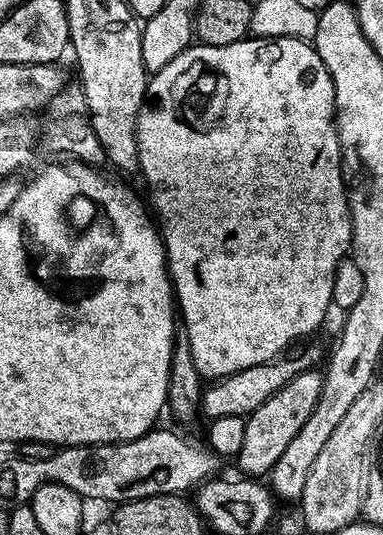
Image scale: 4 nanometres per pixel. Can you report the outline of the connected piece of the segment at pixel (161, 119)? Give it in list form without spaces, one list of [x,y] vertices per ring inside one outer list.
[[[264,37],[244,39],[228,45],[188,45],[181,55],[177,55],[177,59],[167,63],[161,71],[150,74],[147,100],[139,112],[138,143],[138,172],[143,173],[148,187],[152,189],[154,212],[161,226],[163,248],[167,250],[181,325],[188,331],[193,363],[200,376],[203,379],[218,379],[240,373],[249,367],[266,365],[284,351],[290,350],[298,337],[317,332],[319,324],[327,317],[327,309],[332,308],[333,275],[351,248],[351,210],[339,152],[339,131],[335,127],[333,79],[329,71],[325,71],[325,63],[321,63],[321,55],[317,55],[314,44],[296,37]]]

